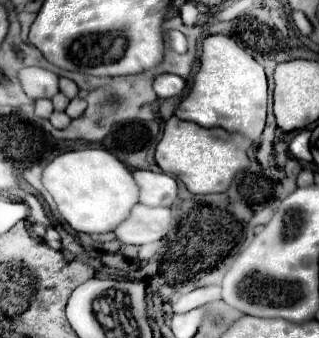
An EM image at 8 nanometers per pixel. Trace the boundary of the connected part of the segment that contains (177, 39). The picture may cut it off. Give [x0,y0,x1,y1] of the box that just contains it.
[170,31,188,53]

